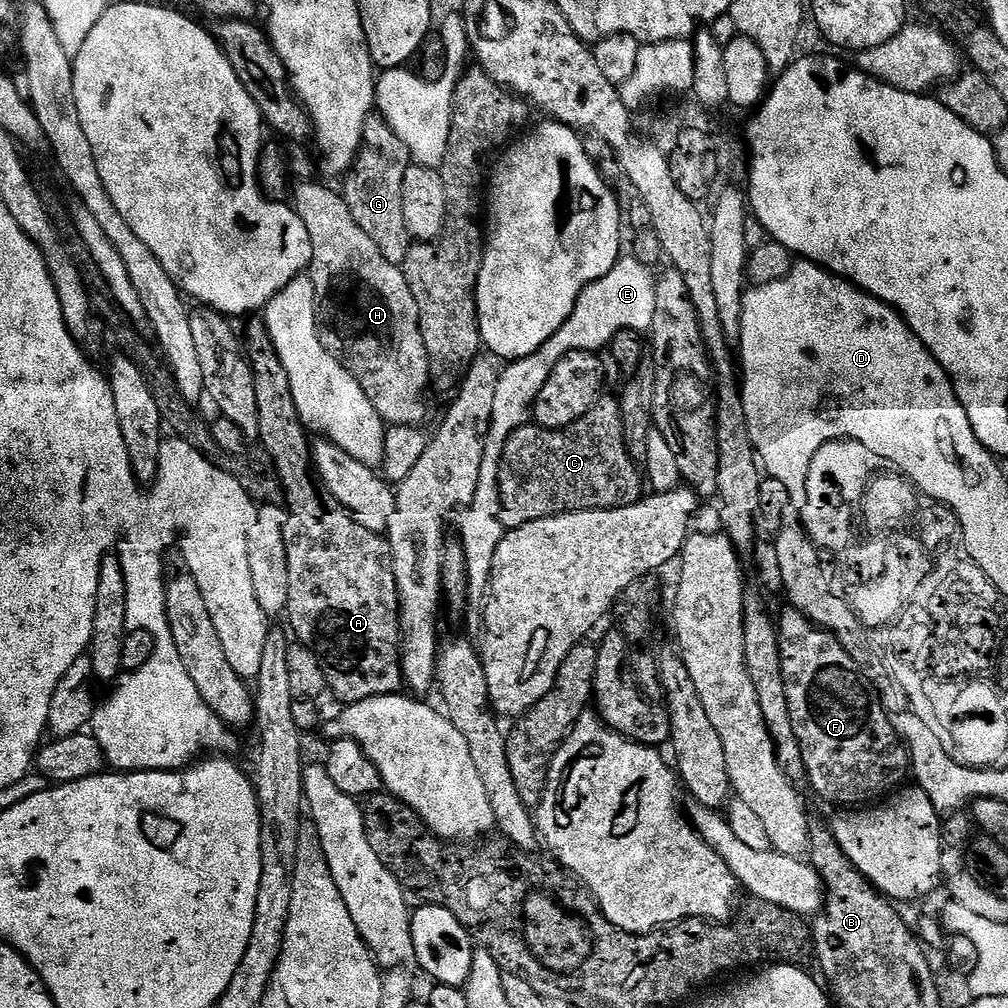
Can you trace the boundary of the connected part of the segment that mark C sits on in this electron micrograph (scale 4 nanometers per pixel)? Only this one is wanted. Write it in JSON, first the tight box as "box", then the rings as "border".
{"box":[496,394,642,530],"border":[[[607,394],[601,395],[596,403],[592,405],[582,418],[578,418],[573,424],[566,428],[542,428],[539,426],[525,426],[514,430],[508,435],[504,447],[500,452],[500,469],[496,478],[498,490],[500,491],[500,521],[504,524],[505,529],[511,530],[522,526],[526,522],[534,522],[538,518],[550,518],[555,516],[557,512],[589,512],[590,510],[598,510],[599,508],[620,508],[623,504],[633,504],[634,501],[641,499],[640,480],[642,484],[642,476],[636,473],[637,463],[629,456],[627,446],[624,444],[624,435],[620,430],[620,416],[617,408],[617,401]]]}

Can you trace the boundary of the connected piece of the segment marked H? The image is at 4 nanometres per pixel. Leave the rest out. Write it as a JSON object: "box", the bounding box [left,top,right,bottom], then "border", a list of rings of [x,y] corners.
{"box":[290,180,430,425],"border":[[[316,180],[297,183],[290,196],[291,207],[295,208],[298,218],[302,218],[306,234],[310,236],[310,279],[316,295],[316,335],[320,337],[320,345],[355,378],[358,386],[362,386],[366,398],[370,398],[370,406],[374,406],[385,425],[423,425],[428,412],[424,391],[430,388],[430,369],[420,333],[418,302],[414,302],[414,294],[410,294],[404,269],[382,258],[382,250],[378,250],[363,233],[362,226],[354,222],[354,214],[350,214],[343,195],[320,183]]]}

